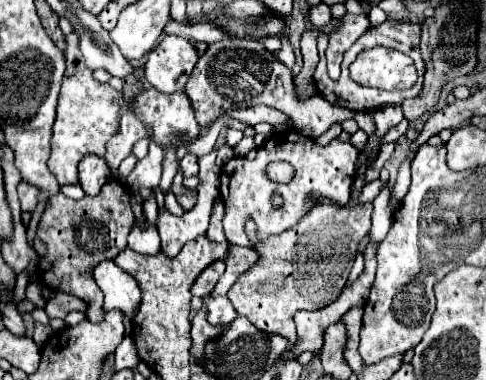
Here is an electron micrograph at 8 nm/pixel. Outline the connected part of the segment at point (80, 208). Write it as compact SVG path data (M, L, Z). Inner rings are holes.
M109 180L95 198L73 200L65 194L55 194L39 222L37 236L47 244L47 256L39 260L41 282L53 290L73 294L87 304L86 318L100 323L105 318L104 295L95 280L91 278L91 268L103 260L113 260L123 248L127 248L127 234L133 224L131 192L119 180Z

